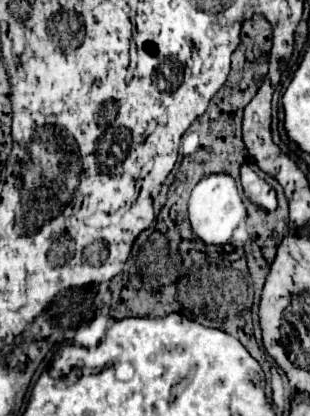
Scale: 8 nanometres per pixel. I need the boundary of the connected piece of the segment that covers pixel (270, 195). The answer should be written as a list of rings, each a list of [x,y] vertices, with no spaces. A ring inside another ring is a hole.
[[[248,164],[240,166],[240,182],[242,182],[244,196],[256,208],[262,208],[262,210],[268,210],[268,212],[276,210],[276,192],[262,178],[258,178],[258,174],[248,168]]]

